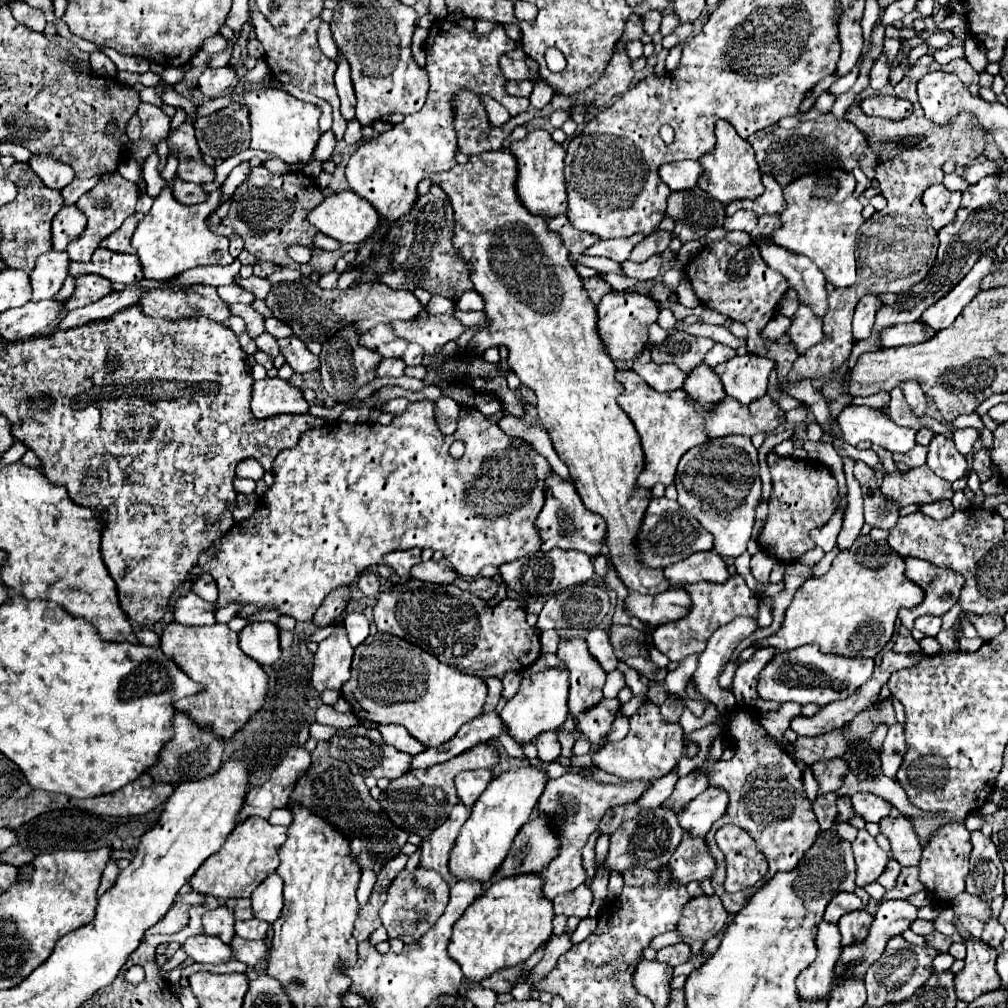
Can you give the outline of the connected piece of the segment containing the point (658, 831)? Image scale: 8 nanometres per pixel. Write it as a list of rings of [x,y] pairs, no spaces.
[[[658,806],[656,810],[642,810],[640,816],[622,822],[620,828],[612,834],[606,866],[614,868],[616,872],[626,872],[628,868],[636,868],[636,866],[658,870],[670,860],[680,840],[682,840],[682,828],[678,826],[676,814],[672,810],[664,806]]]

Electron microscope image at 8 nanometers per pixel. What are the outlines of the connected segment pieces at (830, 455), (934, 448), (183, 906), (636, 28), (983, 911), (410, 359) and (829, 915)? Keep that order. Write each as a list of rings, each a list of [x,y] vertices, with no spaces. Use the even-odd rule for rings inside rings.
[[[807,440],[803,444],[803,448],[807,452],[818,453],[818,460],[834,472],[832,474],[837,480],[838,488],[840,488],[840,496],[848,496],[842,458],[838,455],[832,443],[820,443]]]
[[[936,434],[932,438],[930,452],[928,452],[928,466],[938,476],[942,476],[944,480],[950,480],[950,482],[968,474],[966,458],[956,450],[952,438],[942,436],[942,434]]]
[[[190,892],[190,894],[180,894],[176,896],[176,902],[172,904],[172,908],[166,912],[164,920],[160,920],[156,926],[152,926],[150,930],[156,934],[176,934],[180,932],[186,924],[188,924],[188,914],[190,908],[196,906],[198,902],[204,902],[204,896],[198,892]]]
[[[632,14],[626,22],[626,28],[624,28],[624,36],[622,36],[622,44],[628,44],[632,40],[640,40],[644,36],[644,28],[642,28],[642,18],[638,14]]]
[[[962,892],[960,896],[954,898],[952,902],[952,910],[956,914],[970,914],[974,918],[980,918],[982,922],[986,922],[988,918],[992,918],[990,914],[990,904],[988,902],[982,902],[980,898],[968,894],[968,892]]]
[[[410,344],[408,350],[402,354],[402,360],[404,360],[408,366],[418,366],[418,364],[422,364],[422,358],[424,358],[424,348],[420,348],[420,344]]]
[[[838,892],[830,900],[824,918],[830,920],[830,922],[838,922],[840,916],[844,916],[846,912],[852,912],[852,910],[864,910],[864,904],[860,904],[860,898],[852,892],[850,894],[848,892]]]

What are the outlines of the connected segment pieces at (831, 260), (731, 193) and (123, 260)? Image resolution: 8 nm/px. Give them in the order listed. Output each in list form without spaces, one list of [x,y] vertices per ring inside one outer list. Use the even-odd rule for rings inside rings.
[[[842,168],[820,170],[800,176],[784,188],[786,208],[780,212],[782,226],[774,230],[772,240],[794,254],[808,256],[834,286],[852,286],[856,282],[856,234],[864,224],[862,204],[854,196],[856,178]]]
[[[726,120],[716,122],[716,146],[712,148],[712,152],[706,152],[698,162],[704,168],[704,172],[698,180],[698,186],[722,204],[728,204],[738,198],[752,200],[764,192],[762,174],[760,174],[758,162],[754,160],[754,152],[752,152],[750,142],[740,138],[736,134],[736,130],[732,128],[732,124],[728,124]]]
[[[96,248],[90,262],[70,264],[70,276],[82,276],[82,274],[100,274],[112,282],[122,284],[132,284],[144,278],[136,254],[118,254],[108,252],[106,248]]]

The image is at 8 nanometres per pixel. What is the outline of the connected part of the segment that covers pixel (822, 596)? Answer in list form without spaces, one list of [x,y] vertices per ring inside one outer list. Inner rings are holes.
[[[858,536],[852,548],[834,558],[824,576],[810,578],[798,588],[780,630],[764,640],[764,648],[788,652],[804,644],[818,644],[826,654],[874,658],[892,638],[898,610],[918,606],[924,598],[924,590],[906,578],[904,568],[904,558],[892,552],[886,540],[874,542],[870,536]]]

